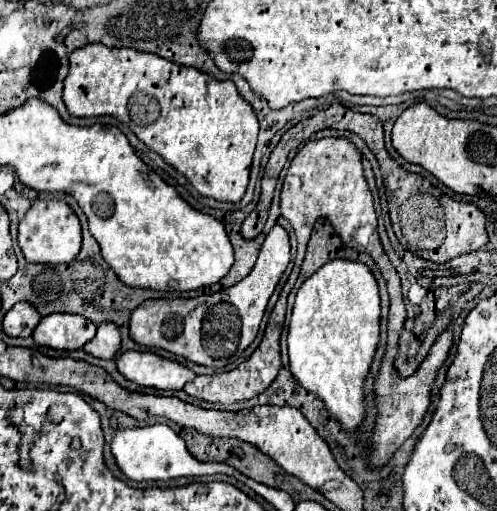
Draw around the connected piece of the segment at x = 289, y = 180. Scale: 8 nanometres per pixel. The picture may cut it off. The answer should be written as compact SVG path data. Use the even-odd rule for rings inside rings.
M322 138L312 140L300 148L294 156L288 174L284 178L280 194L282 216L292 224L298 238L298 252L306 252L314 222L324 216L334 222L334 230L340 238L350 238L348 246L354 246L356 230L366 224L376 224L374 198L364 178L362 154L346 138Z

